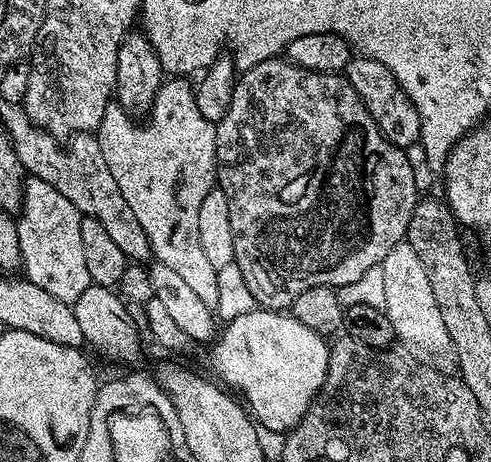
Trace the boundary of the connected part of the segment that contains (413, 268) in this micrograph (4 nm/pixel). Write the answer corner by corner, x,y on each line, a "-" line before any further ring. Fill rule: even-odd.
400,243
389,251
389,255
385,255
381,268
385,275
383,309
389,323
393,323
396,338
404,346
414,347
420,354
448,352
451,349
449,331
445,327
445,319
441,317
441,307
437,307
433,287
429,287
429,275
425,275
425,267
421,259
417,259
417,251
413,251
411,245

